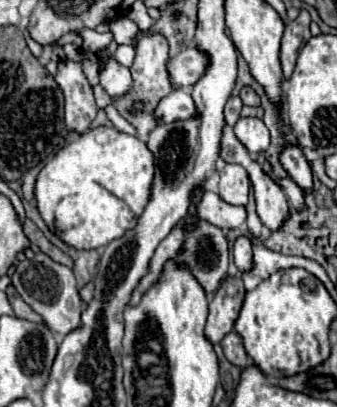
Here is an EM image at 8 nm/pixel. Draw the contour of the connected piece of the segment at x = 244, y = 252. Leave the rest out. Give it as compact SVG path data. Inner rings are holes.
M238 237L234 243L234 263L238 267L238 271L248 273L252 269L252 243L246 237Z

